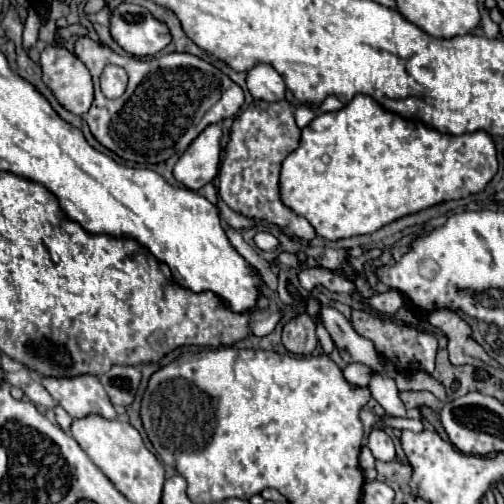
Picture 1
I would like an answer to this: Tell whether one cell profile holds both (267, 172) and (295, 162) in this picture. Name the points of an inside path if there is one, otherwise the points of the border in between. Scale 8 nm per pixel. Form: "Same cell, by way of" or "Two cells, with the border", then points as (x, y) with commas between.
Two cells, with the border (301, 130), (298, 148), (294, 149), (282, 161), (279, 176), (279, 192), (282, 203), (298, 215), (298, 217), (307, 219), (317, 236)

